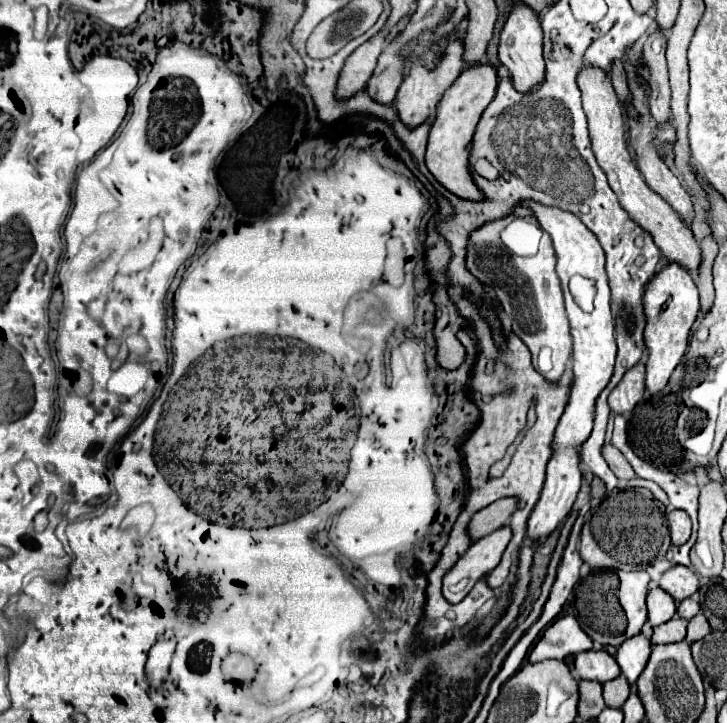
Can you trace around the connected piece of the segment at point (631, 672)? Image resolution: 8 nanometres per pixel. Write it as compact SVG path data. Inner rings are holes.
M644 633L634 635L632 639L626 639L620 645L620 649L616 653L616 661L622 669L622 675L626 675L630 685L636 683L638 675L646 667L650 651L652 651L652 643L650 643L650 637L646 637Z

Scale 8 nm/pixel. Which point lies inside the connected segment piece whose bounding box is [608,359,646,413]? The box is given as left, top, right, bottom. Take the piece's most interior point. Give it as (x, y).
(628, 393)

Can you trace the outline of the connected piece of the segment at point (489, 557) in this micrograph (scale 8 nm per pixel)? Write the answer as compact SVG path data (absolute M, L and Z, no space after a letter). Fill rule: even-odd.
M502 527L480 541L472 543L468 551L454 563L454 567L444 575L442 595L448 603L460 603L478 579L488 575L498 563L512 537L510 527Z

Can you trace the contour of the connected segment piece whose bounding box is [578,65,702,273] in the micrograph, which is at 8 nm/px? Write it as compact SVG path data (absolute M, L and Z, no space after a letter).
M584 65L578 73L578 89L582 91L582 105L584 105L584 113L588 117L592 151L596 155L598 165L608 175L608 183L610 183L612 191L618 195L620 205L628 211L628 215L642 229L646 229L652 235L656 247L660 249L660 253L664 255L664 259L668 263L680 263L680 267L684 267L686 271L696 273L702 263L700 245L694 239L690 225L686 225L676 215L676 211L658 193L654 193L646 185L642 173L636 169L630 149L628 149L628 143L626 143L626 119L622 115L624 111L620 111L620 101L616 99L616 91L610 83L610 77L594 65Z

